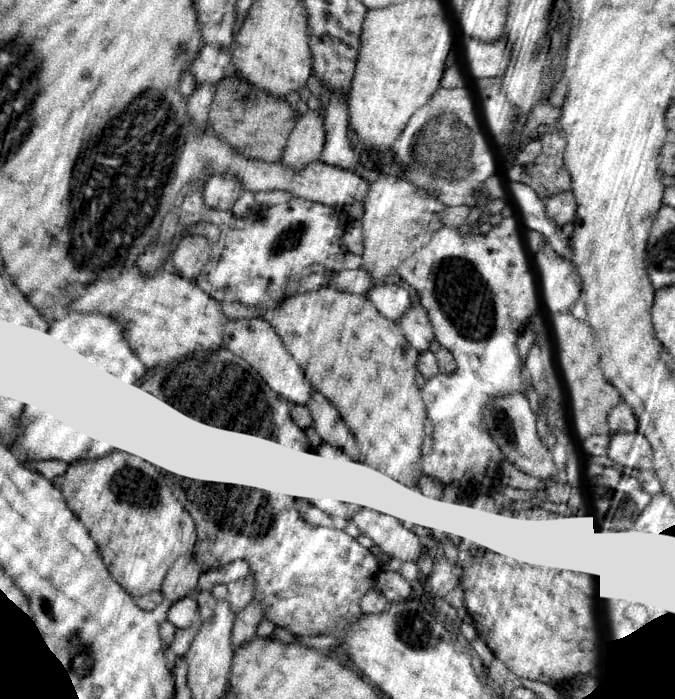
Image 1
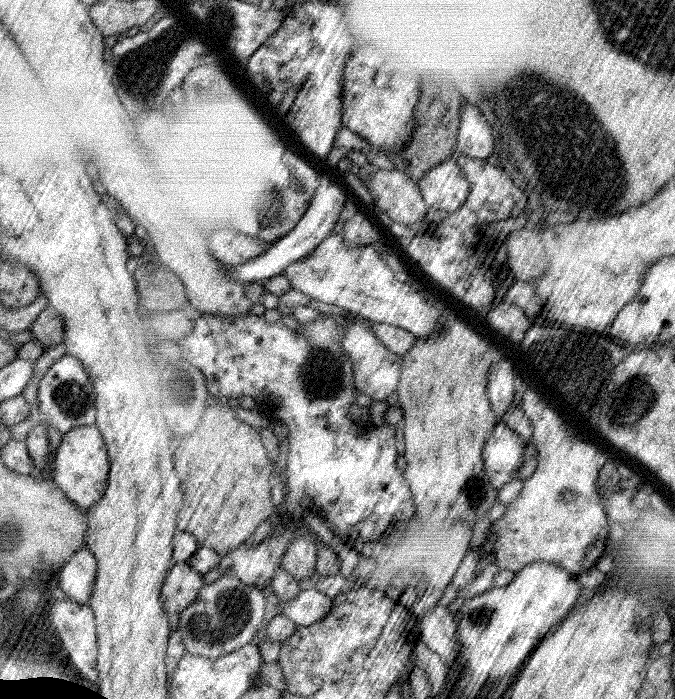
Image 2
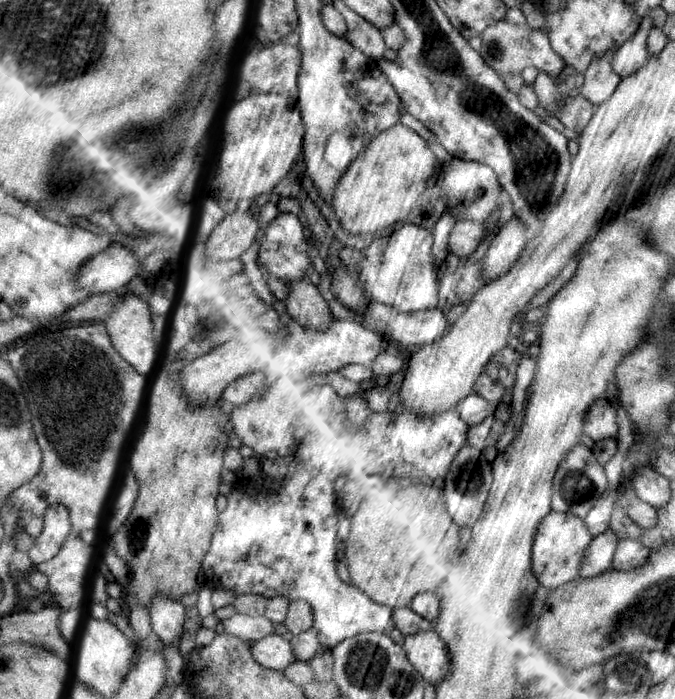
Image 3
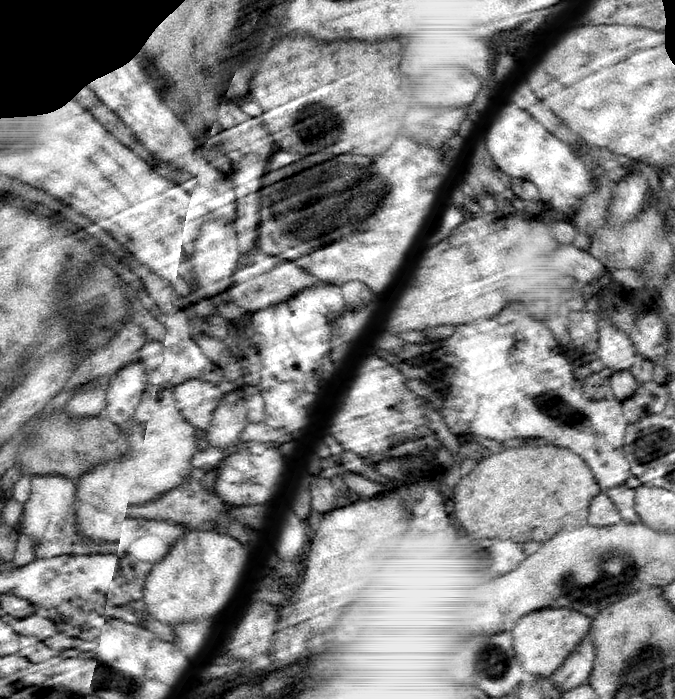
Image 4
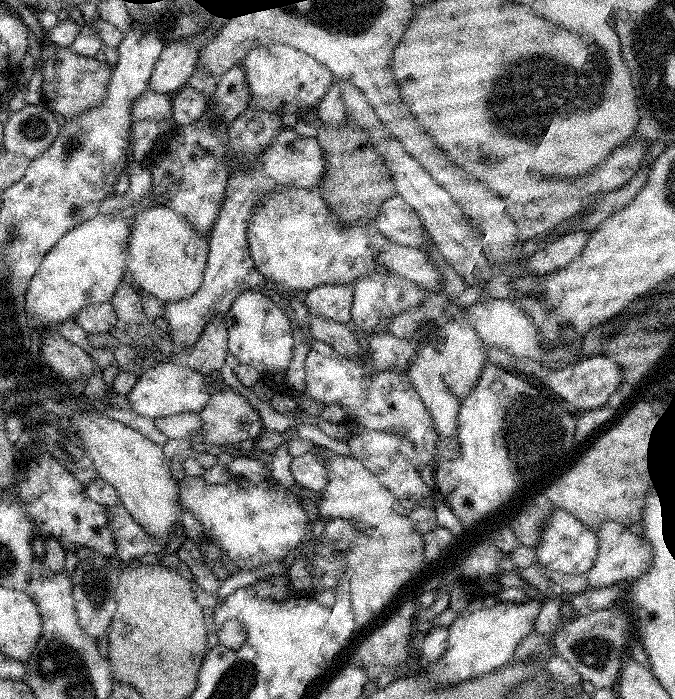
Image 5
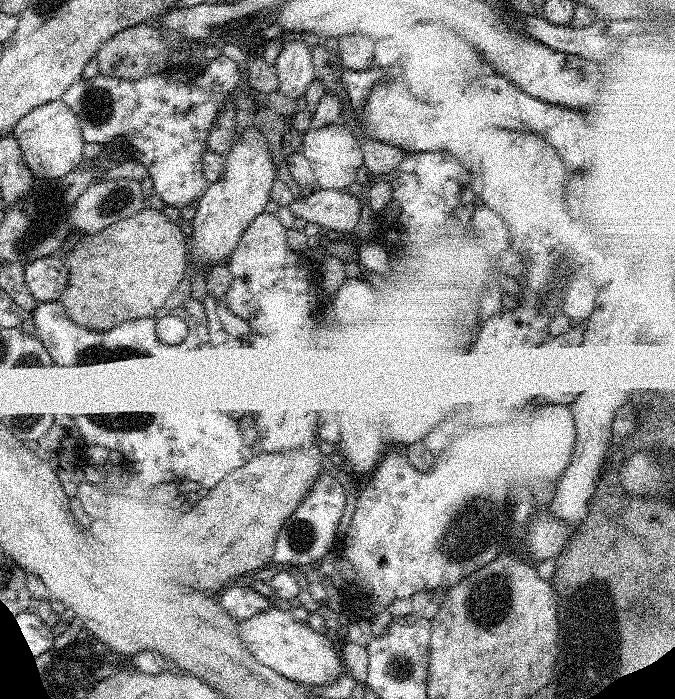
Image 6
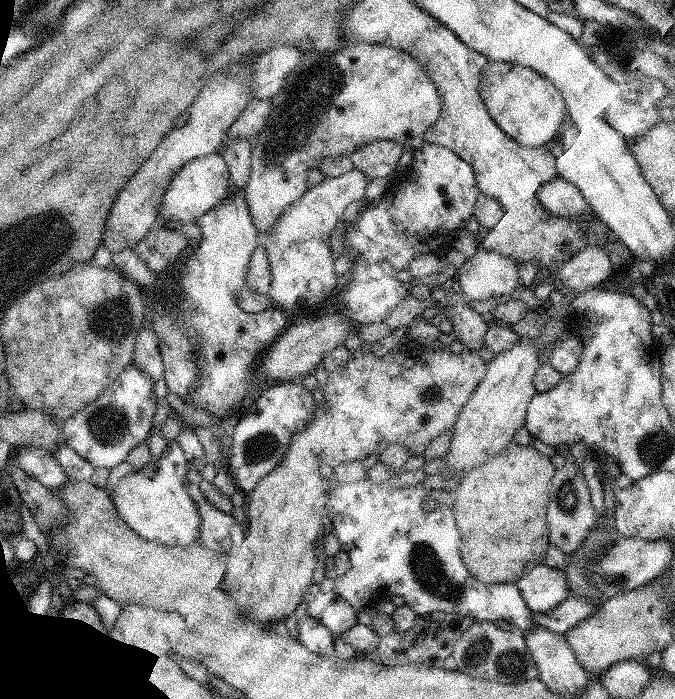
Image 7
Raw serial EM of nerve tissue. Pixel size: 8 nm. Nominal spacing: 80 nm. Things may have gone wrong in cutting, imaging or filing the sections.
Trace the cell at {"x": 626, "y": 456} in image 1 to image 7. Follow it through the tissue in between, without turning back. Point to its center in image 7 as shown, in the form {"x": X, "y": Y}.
{"x": 557, "y": 670}

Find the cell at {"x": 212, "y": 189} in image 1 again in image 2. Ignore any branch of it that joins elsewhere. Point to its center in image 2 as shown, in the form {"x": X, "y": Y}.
{"x": 445, "y": 187}

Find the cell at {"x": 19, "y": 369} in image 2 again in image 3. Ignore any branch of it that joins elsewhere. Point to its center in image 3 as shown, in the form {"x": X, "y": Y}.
{"x": 651, "y": 488}

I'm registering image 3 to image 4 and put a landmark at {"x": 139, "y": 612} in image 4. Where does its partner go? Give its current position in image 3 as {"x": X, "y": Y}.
{"x": 404, "y": 120}

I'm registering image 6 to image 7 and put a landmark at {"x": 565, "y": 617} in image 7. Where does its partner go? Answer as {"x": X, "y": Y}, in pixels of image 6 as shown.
{"x": 5, "y": 273}

